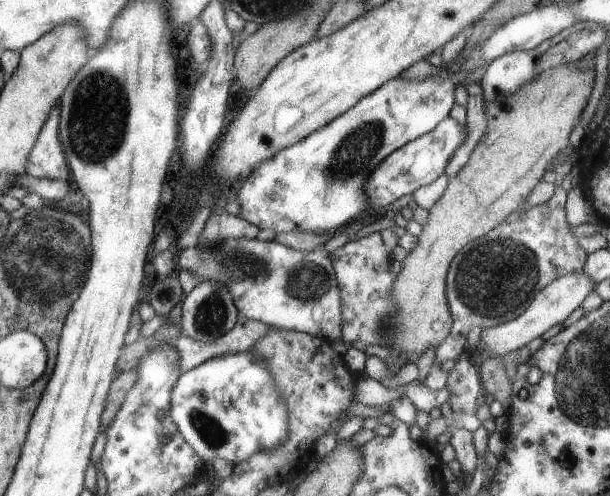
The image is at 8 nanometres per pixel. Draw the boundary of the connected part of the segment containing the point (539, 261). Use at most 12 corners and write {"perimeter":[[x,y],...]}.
{"perimeter":[[567,192],[518,209],[450,261],[453,321],[434,365],[471,327],[517,318],[588,253]]}

